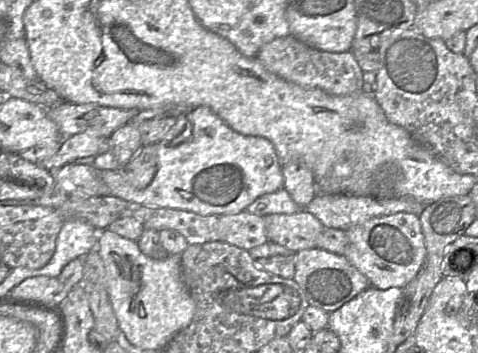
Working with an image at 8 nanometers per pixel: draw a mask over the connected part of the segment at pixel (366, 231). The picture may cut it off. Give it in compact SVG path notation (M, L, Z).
M410 213L374 217L360 225L346 230L349 244L344 256L370 282L370 286L380 290L403 288L421 270L426 247L419 217Z

